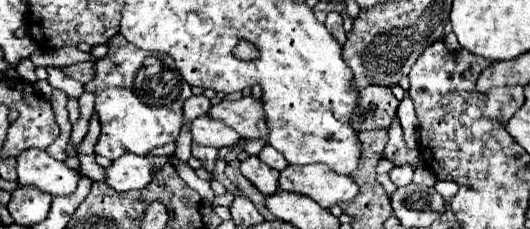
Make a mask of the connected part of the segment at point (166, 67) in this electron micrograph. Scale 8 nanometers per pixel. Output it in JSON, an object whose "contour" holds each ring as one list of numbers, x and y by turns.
{"contour":[[119,33,109,41,109,53,103,59,95,61,95,79,91,83,87,83,85,89,95,93,95,109,99,113,99,121,101,121,101,137,95,145,95,155,103,155,111,161,119,159,125,153,147,155,149,151,173,141,181,131,183,103,187,97,193,95,191,87,179,75,173,59,169,59,169,55,133,47,133,43,129,43]]}

